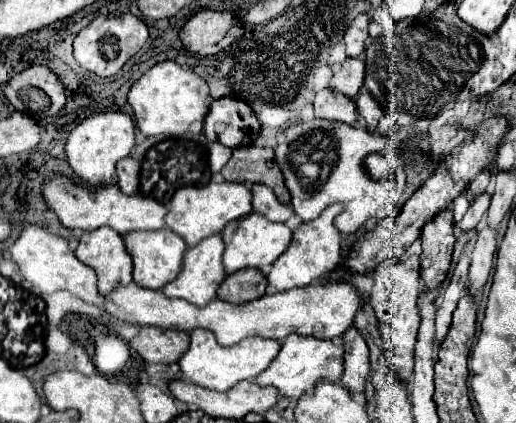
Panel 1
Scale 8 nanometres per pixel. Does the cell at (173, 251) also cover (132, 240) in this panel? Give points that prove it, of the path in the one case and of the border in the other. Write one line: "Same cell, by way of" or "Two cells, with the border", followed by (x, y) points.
Same cell, by way of (153, 243)

